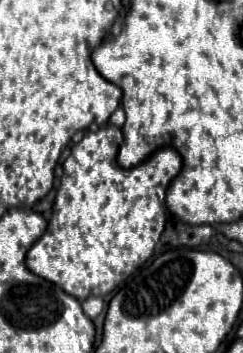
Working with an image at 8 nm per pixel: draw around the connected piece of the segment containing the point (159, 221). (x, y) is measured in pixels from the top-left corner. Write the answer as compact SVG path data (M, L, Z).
M105 126L85 134L71 148L71 154L63 162L61 186L57 190L47 232L27 252L27 268L31 272L61 286L65 292L81 300L109 294L153 256L155 244L165 228L165 192L183 168L183 160L175 150L157 150L141 166L125 170L117 164L121 142L121 128Z

